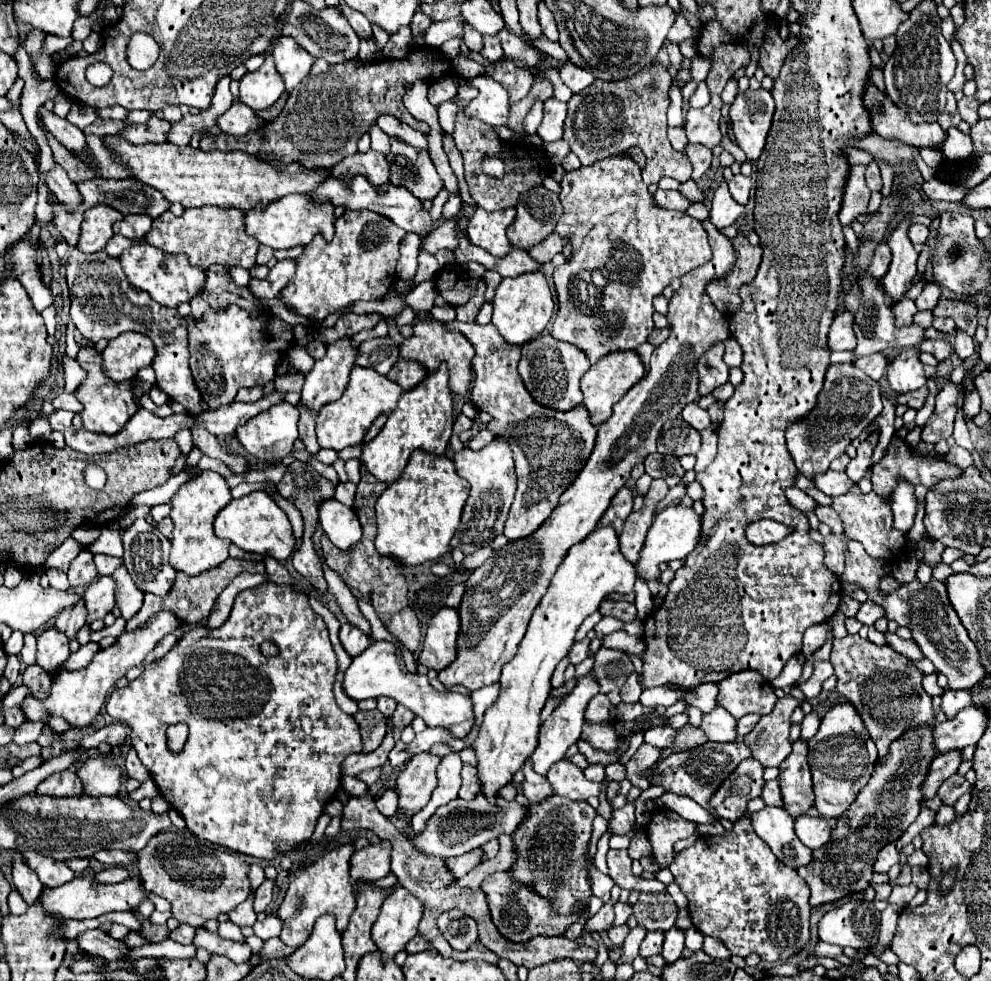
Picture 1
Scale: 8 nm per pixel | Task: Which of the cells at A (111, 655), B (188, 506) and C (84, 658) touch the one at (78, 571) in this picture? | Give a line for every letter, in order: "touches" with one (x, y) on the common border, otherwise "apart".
A: apart
B: apart
C: apart

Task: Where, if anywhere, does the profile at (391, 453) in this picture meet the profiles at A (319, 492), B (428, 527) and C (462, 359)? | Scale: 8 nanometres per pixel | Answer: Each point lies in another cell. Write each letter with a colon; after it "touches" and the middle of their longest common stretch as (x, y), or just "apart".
A: apart
B: touches (408, 460)
C: touches (448, 375)

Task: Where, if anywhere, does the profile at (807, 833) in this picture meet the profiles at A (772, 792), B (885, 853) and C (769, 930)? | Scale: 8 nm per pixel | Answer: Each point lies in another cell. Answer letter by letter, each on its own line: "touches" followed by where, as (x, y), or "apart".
A: apart
B: apart
C: apart

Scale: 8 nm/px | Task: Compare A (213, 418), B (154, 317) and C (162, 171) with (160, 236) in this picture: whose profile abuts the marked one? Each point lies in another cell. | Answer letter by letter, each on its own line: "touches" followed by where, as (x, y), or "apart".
A: apart
B: apart
C: touches (216, 207)

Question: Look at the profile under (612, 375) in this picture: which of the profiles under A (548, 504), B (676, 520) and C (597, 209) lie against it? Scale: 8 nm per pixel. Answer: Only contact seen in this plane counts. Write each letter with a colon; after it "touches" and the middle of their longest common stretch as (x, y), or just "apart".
A: touches (589, 416)
B: apart
C: touches (613, 352)

